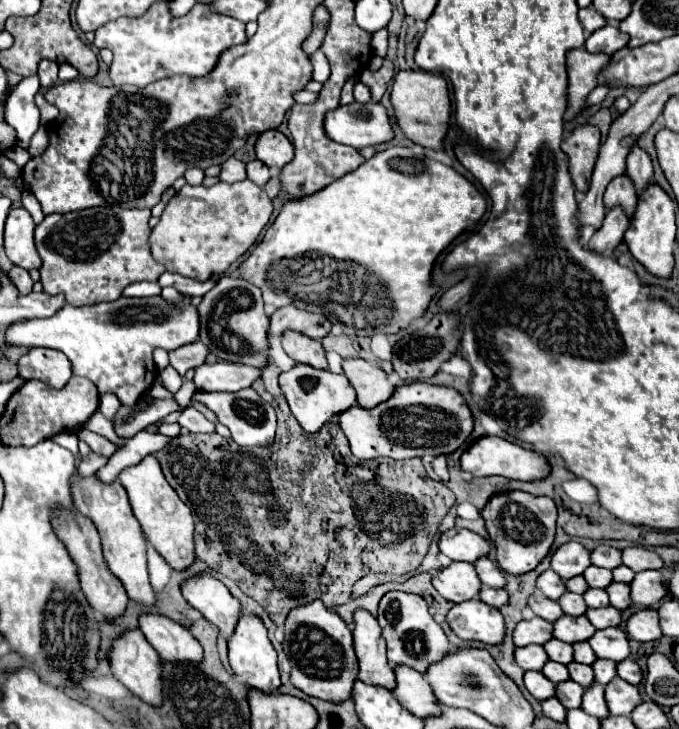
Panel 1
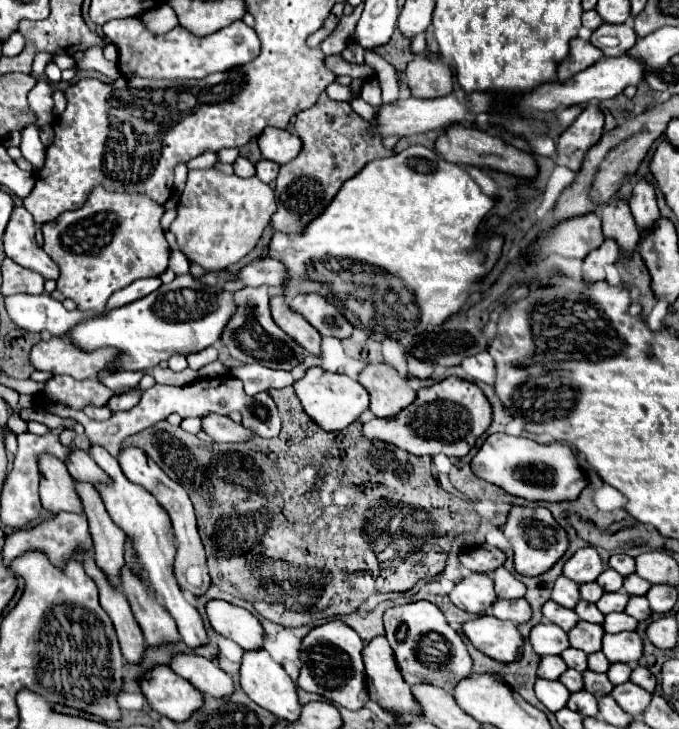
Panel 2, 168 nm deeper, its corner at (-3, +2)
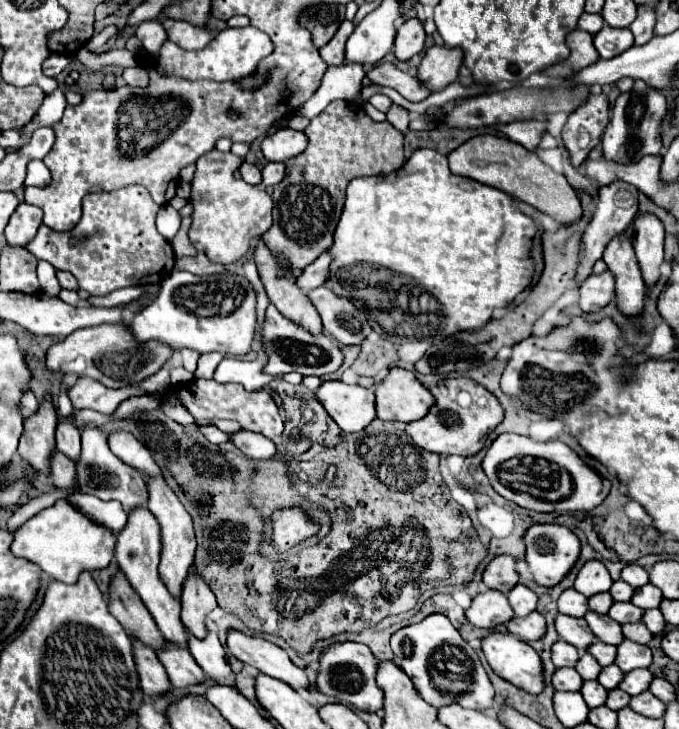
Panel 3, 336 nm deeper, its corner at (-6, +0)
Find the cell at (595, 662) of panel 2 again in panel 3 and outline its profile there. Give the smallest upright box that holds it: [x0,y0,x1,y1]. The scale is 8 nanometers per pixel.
[598,664,624,690]

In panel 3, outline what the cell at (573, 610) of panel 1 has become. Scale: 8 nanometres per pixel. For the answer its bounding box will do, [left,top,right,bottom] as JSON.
[586,612,624,646]

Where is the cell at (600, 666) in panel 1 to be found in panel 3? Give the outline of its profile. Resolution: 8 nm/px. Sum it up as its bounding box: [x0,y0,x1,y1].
[620,668,652,696]

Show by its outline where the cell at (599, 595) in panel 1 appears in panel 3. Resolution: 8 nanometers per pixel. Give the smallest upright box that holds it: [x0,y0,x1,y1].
[608,602,644,624]

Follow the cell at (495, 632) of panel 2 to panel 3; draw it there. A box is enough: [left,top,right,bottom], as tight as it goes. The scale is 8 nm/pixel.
[482,632,544,694]

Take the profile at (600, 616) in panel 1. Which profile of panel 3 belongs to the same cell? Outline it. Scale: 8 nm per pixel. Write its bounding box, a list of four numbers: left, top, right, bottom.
[622,622,652,644]

